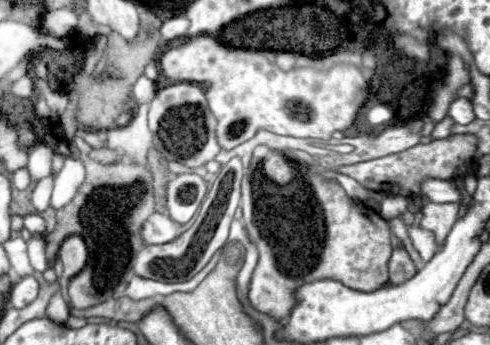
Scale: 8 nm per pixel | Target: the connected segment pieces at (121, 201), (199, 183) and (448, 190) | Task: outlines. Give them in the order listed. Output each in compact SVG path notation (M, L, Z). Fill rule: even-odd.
M89 158L85 162L87 178L81 184L77 196L61 210L57 210L57 226L51 232L51 236L45 236L47 242L47 260L53 262L55 254L61 246L61 242L77 234L85 240L89 248L89 264L71 278L69 282L69 300L73 308L91 308L95 304L101 304L105 298L111 298L113 288L117 286L119 278L125 272L125 264L129 258L129 240L127 240L127 228L125 218L131 216L131 210L137 204L149 204L149 212L153 212L153 180L151 172L143 166L123 166L123 164L111 164L101 166L97 162L91 162ZM93 270L97 272L93 280Z
M177 174L165 188L165 212L179 224L193 218L207 194L207 182L199 174Z
M427 178L421 182L419 194L429 198L429 202L461 202L465 196L465 190L457 188L449 180L439 178Z

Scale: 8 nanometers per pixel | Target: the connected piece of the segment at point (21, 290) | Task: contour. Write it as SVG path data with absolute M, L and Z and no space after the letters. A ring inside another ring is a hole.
M33 276L21 278L11 290L11 306L23 308L23 306L31 304L37 298L37 292L39 292L39 282Z

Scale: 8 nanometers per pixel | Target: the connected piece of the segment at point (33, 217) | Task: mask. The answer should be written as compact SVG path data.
M29 214L29 216L25 216L25 228L33 234L43 234L45 232L45 220L39 214Z

